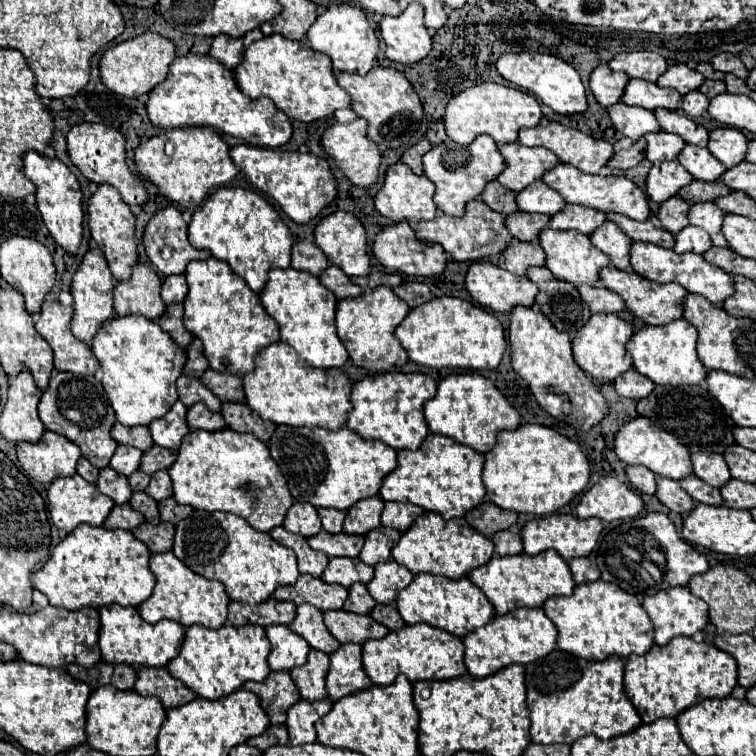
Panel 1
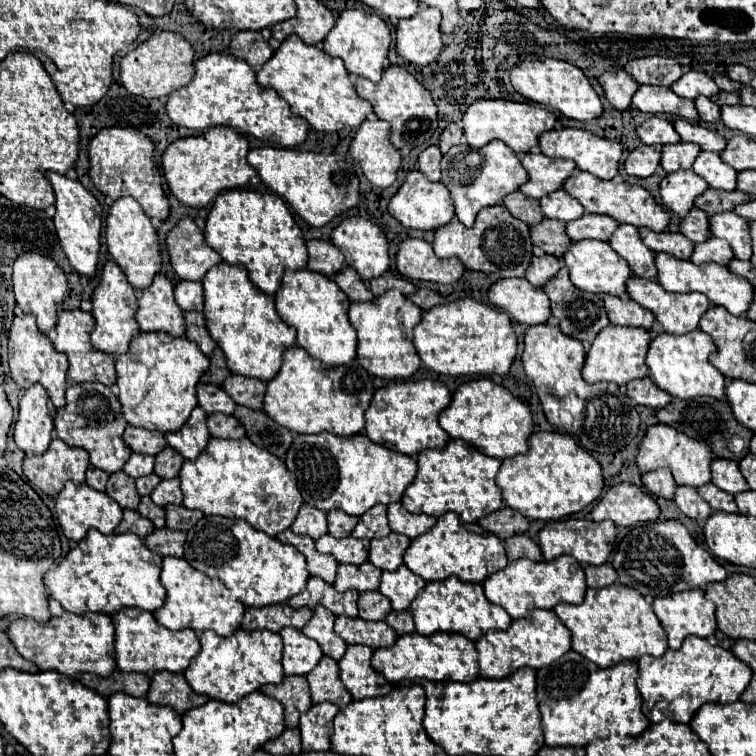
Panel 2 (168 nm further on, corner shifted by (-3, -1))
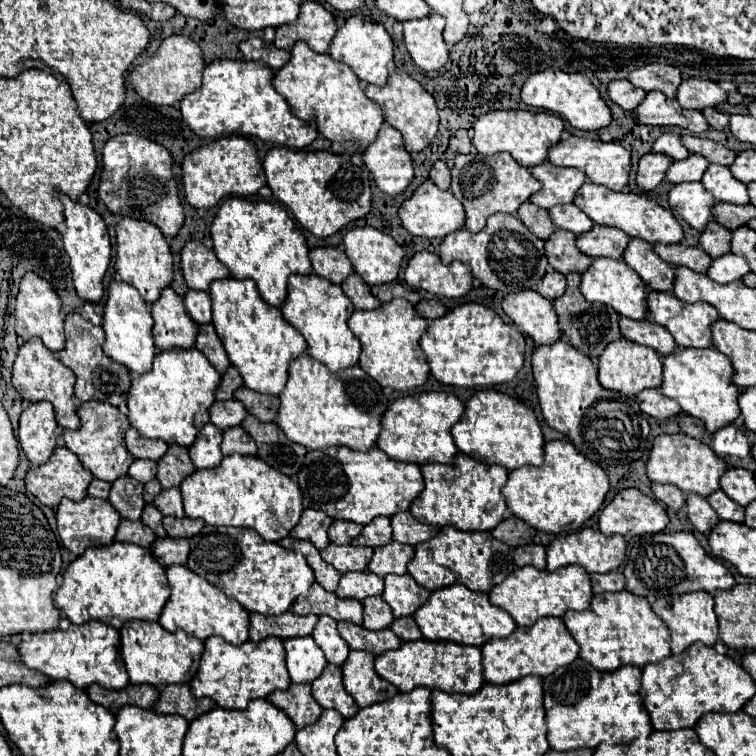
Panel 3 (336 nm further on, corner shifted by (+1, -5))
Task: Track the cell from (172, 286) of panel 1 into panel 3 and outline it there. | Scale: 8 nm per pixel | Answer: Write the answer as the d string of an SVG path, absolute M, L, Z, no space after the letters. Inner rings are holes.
M188 290L184 296L184 306L190 318L198 324L208 324L212 320L210 294L204 290Z

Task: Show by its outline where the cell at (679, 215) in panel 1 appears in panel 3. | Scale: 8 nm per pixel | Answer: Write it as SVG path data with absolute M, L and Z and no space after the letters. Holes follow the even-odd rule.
M710 222L702 232L700 232L700 242L698 246L710 254L712 258L714 256L722 256L730 250L730 236L728 236L728 230L724 226L720 226L718 222Z

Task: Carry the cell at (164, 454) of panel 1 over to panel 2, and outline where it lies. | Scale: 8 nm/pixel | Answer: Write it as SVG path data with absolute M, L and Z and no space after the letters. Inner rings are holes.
M166 446L158 456L156 456L156 464L154 464L154 474L158 474L160 478L176 478L180 468L184 464L184 456L180 452L176 452L174 448Z

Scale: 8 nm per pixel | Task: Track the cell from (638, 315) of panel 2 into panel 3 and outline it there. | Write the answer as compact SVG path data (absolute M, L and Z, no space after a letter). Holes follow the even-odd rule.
M620 316L618 324L620 324L620 332L624 338L650 346L660 354L674 352L674 348L676 348L672 334L666 328L662 328L660 324L654 324L650 320L632 320L632 318L624 318L624 316Z

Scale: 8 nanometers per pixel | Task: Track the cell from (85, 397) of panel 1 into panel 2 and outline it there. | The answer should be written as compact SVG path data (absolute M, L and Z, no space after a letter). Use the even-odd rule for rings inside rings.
M72 384L66 392L66 406L60 408L54 418L58 438L62 438L70 446L88 450L90 464L108 474L122 470L132 454L132 450L122 440L126 426L126 420L122 420L122 406L102 384Z

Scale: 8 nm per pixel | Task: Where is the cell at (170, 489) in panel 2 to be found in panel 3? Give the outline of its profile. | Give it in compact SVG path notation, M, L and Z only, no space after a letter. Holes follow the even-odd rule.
M170 488L170 490L162 490L154 502L154 506L160 508L160 512L164 516L176 516L182 518L184 516L184 508L182 508L182 496L180 496L180 488Z

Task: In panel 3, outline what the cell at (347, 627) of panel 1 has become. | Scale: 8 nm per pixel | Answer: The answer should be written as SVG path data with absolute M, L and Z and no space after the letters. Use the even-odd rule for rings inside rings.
M338 622L338 632L352 650L374 652L376 656L386 650L394 650L402 644L402 640L390 628L366 630L364 626L352 622Z

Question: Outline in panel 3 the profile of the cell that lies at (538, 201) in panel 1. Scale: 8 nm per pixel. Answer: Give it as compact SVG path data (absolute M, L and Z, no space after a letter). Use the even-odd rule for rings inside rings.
M558 204L558 206L550 208L548 212L550 212L550 218L556 228L564 228L574 234L586 232L594 226L594 222L574 204Z

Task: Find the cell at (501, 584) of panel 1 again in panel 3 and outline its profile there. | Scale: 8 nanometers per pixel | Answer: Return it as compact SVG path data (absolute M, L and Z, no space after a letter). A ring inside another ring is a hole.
M522 566L514 570L502 584L488 592L490 604L506 610L518 626L530 626L542 616L562 616L566 610L586 610L590 606L590 576L582 566L562 566L556 572Z

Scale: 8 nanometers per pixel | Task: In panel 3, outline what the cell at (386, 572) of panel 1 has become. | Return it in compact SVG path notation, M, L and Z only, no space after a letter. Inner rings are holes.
M388 574L384 578L382 598L390 604L396 618L412 616L430 596L430 592L414 582L410 574Z

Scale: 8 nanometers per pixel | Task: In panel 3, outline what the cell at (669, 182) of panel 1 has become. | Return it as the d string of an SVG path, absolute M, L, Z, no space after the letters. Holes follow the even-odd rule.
M680 182L674 184L668 192L670 208L684 218L692 228L704 230L712 218L710 208L716 204L714 196L702 188L700 182Z

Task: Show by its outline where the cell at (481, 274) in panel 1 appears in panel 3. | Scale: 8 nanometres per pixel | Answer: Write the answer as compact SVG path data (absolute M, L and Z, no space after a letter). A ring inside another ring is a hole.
M534 290L506 294L502 300L502 310L524 334L536 340L536 344L552 344L560 338L552 302Z

